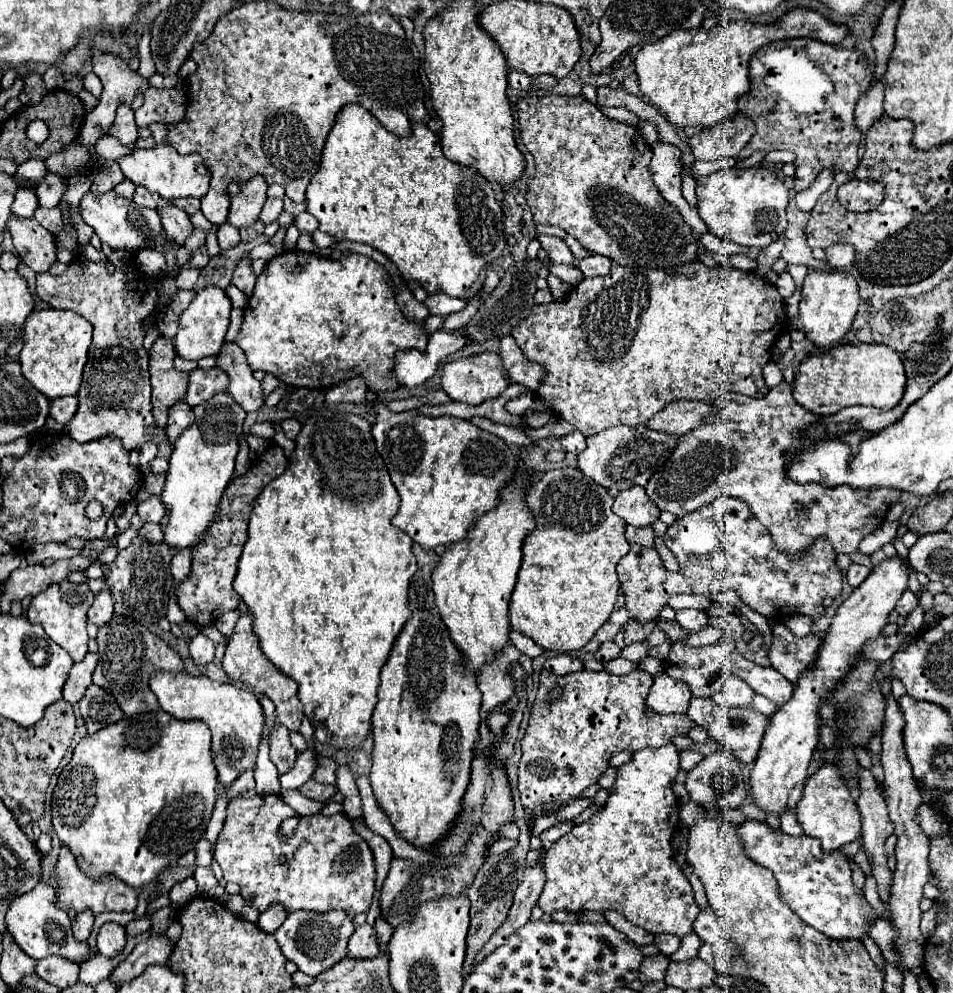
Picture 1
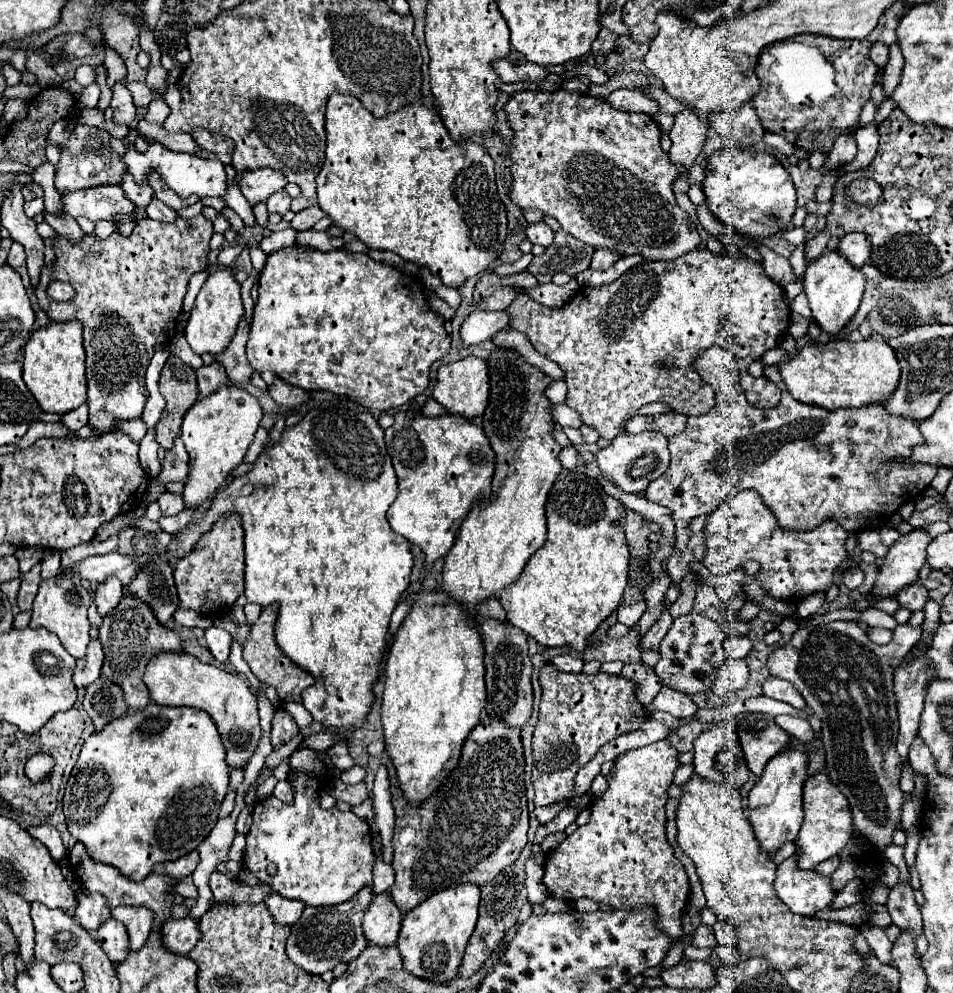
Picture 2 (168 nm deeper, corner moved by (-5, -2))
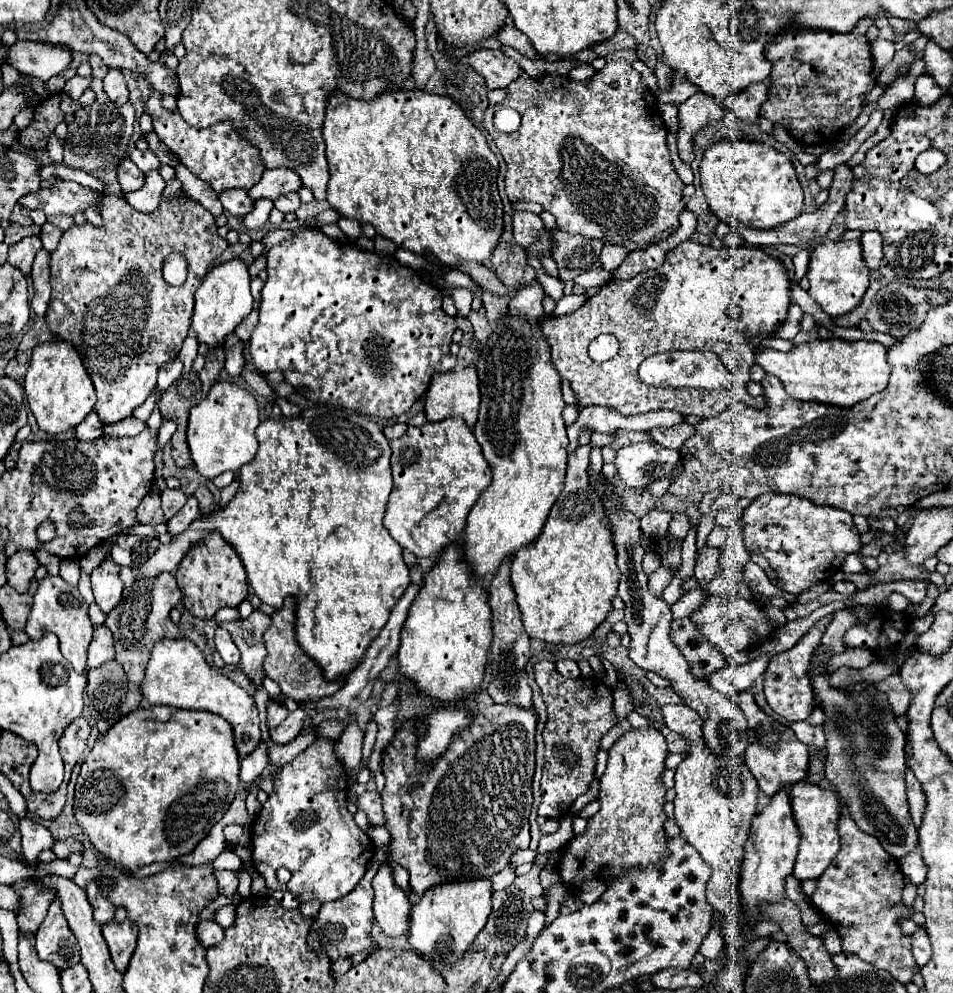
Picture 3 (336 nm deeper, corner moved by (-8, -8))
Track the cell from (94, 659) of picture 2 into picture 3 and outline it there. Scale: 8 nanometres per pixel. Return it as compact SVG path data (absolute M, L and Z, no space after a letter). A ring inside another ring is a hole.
M105 626L95 628L93 640L89 644L89 660L87 660L87 670L99 668L105 662L111 662L115 658L115 648L113 648L113 636Z

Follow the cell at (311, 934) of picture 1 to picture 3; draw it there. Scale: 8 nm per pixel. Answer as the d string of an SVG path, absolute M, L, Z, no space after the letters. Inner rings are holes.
M373 860L369 862L369 870L365 872L365 878L361 878L361 882L357 884L357 890L353 890L353 894L337 900L337 902L325 902L319 910L319 914L315 916L311 930L309 930L309 950L313 952L325 952L331 960L337 958L347 958L353 956L357 952L365 952L365 950L375 950L377 942L371 936L371 928L373 928L373 886L371 880L377 874L379 864Z

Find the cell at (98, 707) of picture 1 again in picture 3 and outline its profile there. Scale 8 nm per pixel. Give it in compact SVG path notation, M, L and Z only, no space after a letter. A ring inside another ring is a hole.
M107 662L99 670L87 672L87 700L91 718L101 734L129 712L137 710L143 696L137 686L127 680L119 662Z

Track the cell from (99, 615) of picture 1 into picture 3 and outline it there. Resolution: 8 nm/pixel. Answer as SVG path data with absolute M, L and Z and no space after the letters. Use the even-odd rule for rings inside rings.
M103 560L93 572L91 572L91 586L95 594L95 602L101 608L103 614L109 614L113 606L121 600L123 582L117 578L119 566L113 560Z

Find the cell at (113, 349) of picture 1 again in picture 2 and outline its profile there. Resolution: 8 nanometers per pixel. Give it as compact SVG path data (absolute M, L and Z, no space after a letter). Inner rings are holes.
M202 214L194 218L176 218L172 224L150 220L138 216L138 224L130 238L118 236L118 228L102 240L96 232L84 234L80 242L72 244L64 236L56 236L54 268L42 268L40 284L36 290L38 306L48 314L52 322L80 320L84 322L84 350L86 350L86 378L88 378L88 408L90 424L98 432L108 432L120 420L134 420L142 416L144 404L148 400L148 390L144 384L146 366L154 354L156 344L168 342L176 332L176 318L182 310L184 294L188 292L188 280L192 274L208 268L208 252L212 238L212 220ZM52 280L66 282L74 288L74 298L70 302L56 302L48 296L48 284Z

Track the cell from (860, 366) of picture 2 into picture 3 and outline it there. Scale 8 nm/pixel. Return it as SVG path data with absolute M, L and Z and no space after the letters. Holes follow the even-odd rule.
M839 338L813 340L795 346L791 352L759 350L755 362L767 374L777 376L783 382L785 392L795 400L831 404L839 408L851 408L871 394L885 390L891 374L885 346L879 342L845 342Z

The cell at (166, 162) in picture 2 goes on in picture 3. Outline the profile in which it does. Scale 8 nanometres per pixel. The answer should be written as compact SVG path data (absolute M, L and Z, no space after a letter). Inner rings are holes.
M243 188L221 190L221 192L217 192L217 198L223 204L223 208L233 216L243 216L253 208L253 200L247 196L247 190L243 190Z

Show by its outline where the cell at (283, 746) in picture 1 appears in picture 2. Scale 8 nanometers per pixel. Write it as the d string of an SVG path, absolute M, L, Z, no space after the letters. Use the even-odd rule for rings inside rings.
M276 708L274 720L272 720L272 746L280 748L284 742L288 742L296 734L298 734L298 726L294 718L284 708Z

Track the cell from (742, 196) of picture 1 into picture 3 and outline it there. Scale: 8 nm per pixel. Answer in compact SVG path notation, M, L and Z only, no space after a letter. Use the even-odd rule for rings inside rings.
M749 140L717 142L705 150L699 172L701 188L711 212L719 220L725 220L731 228L749 226L767 230L801 214L803 190L795 168L785 154L767 144Z

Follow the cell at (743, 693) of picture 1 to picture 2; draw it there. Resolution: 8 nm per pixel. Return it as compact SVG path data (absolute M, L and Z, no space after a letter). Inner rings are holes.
M728 658L718 670L718 678L712 684L712 692L718 696L726 696L728 692L742 690L746 682L748 682L748 668L742 666L742 660Z

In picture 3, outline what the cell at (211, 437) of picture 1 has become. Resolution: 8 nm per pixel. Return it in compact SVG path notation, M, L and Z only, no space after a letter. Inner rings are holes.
M217 382L207 398L193 406L187 426L187 442L193 464L201 476L215 478L223 472L239 472L241 466L253 460L257 452L255 428L259 426L257 400L249 390L233 382Z

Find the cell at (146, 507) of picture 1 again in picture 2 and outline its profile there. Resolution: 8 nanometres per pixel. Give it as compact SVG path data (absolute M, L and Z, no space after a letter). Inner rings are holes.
M162 492L160 498L158 498L158 504L160 504L162 516L176 516L184 508L182 496L180 494L172 494L172 492Z

